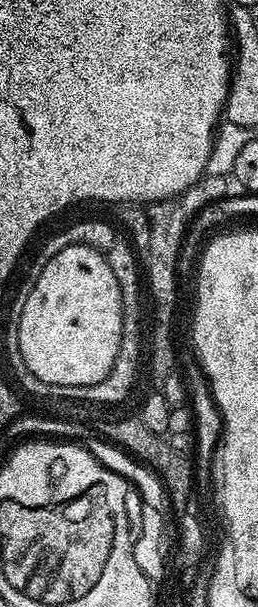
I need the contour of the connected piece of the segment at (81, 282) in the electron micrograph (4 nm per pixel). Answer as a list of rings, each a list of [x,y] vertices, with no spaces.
[[[68,246],[39,275],[19,316],[18,346],[27,368],[49,385],[91,385],[103,380],[119,352],[121,288],[106,255],[90,246]]]

